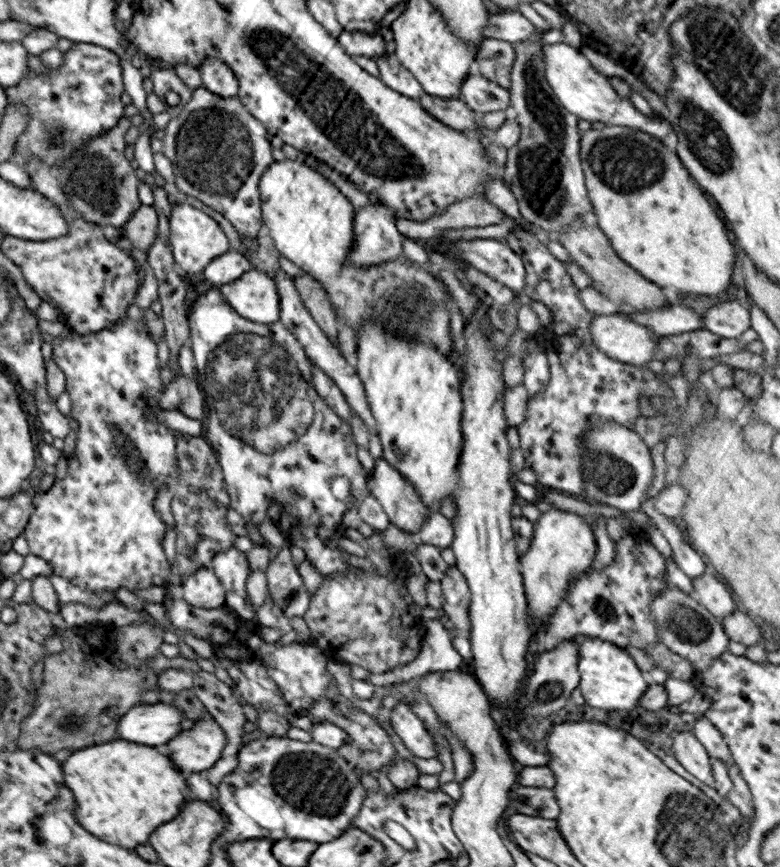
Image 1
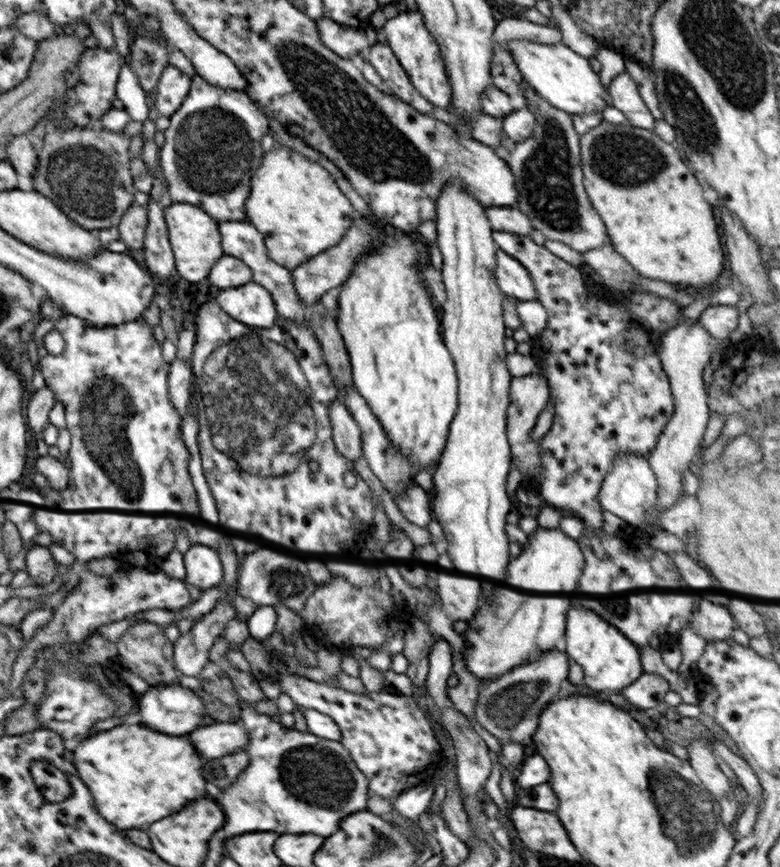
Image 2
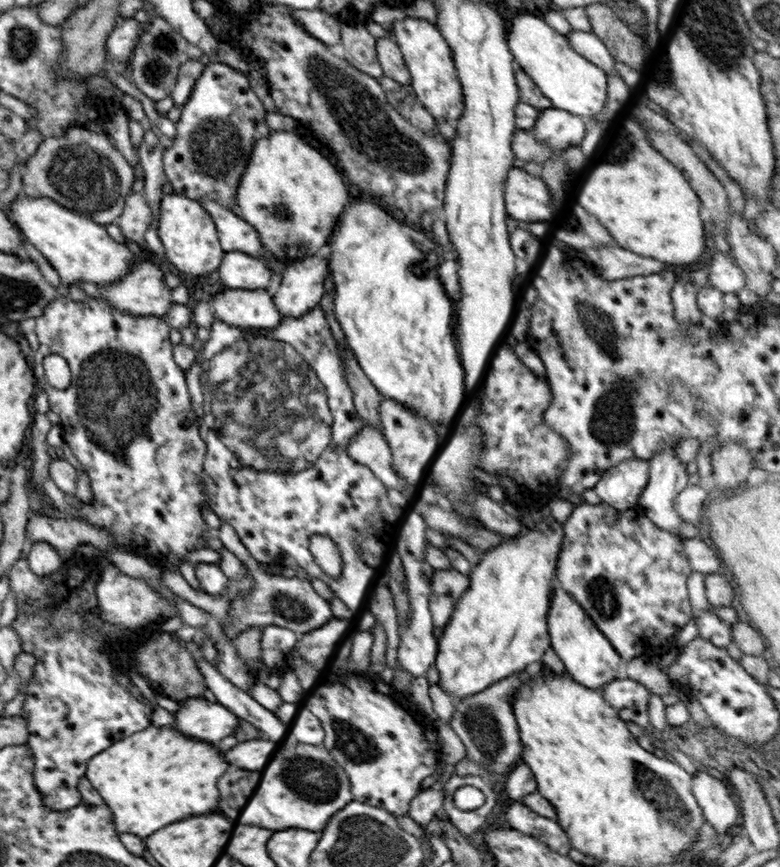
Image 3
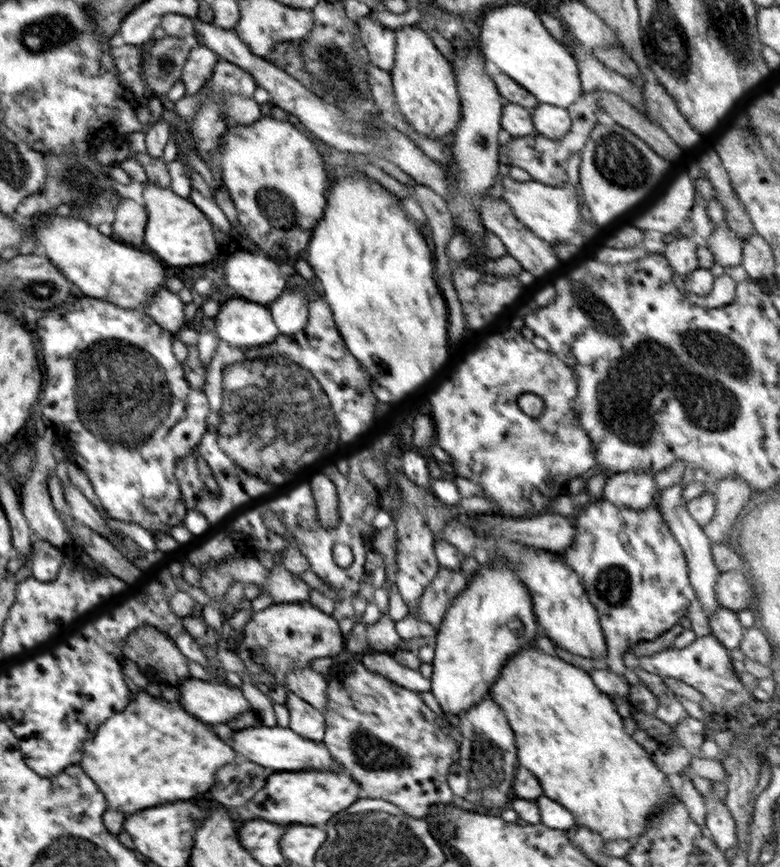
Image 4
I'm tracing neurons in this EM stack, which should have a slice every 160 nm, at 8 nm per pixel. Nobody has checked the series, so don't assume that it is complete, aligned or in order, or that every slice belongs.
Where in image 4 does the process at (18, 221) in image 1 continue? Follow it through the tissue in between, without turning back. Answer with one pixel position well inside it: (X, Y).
(102, 268)

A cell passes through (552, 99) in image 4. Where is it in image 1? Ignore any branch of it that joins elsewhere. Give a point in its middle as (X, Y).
(589, 96)

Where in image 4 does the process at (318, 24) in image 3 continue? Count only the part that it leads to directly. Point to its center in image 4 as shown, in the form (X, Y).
(264, 22)

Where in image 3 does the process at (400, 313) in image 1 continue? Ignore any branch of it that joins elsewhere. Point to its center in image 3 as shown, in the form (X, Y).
(292, 194)

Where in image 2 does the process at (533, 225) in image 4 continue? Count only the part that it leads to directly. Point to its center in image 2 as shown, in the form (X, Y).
(399, 161)

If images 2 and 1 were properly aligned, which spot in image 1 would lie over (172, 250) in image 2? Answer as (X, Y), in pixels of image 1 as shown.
(172, 246)

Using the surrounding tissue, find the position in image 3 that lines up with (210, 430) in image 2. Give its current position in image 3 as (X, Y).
(221, 424)

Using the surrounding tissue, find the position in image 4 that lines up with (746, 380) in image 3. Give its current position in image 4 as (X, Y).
(743, 371)

